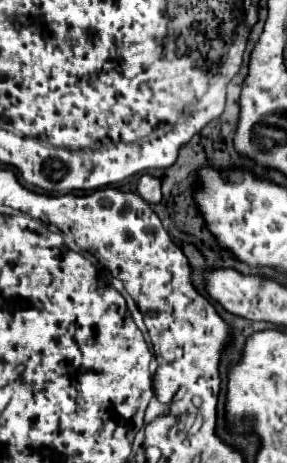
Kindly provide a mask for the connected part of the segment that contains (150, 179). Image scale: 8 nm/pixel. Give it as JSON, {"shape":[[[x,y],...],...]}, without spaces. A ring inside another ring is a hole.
{"shape":[[[140,176],[138,180],[138,194],[148,202],[148,204],[158,204],[160,202],[160,180],[154,176]]]}

